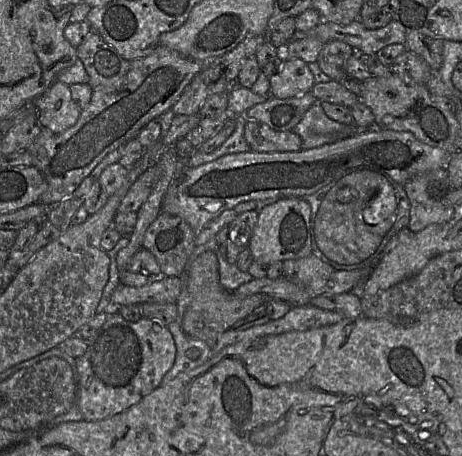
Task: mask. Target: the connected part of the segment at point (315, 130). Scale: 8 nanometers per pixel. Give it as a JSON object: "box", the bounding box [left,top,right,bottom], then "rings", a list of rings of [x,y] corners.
{"box":[293,102,355,149],"rings":[[[315,102],[302,120],[293,128],[303,141],[302,149],[311,149],[333,143],[355,134],[353,124],[343,124],[329,118],[320,102]]]}

